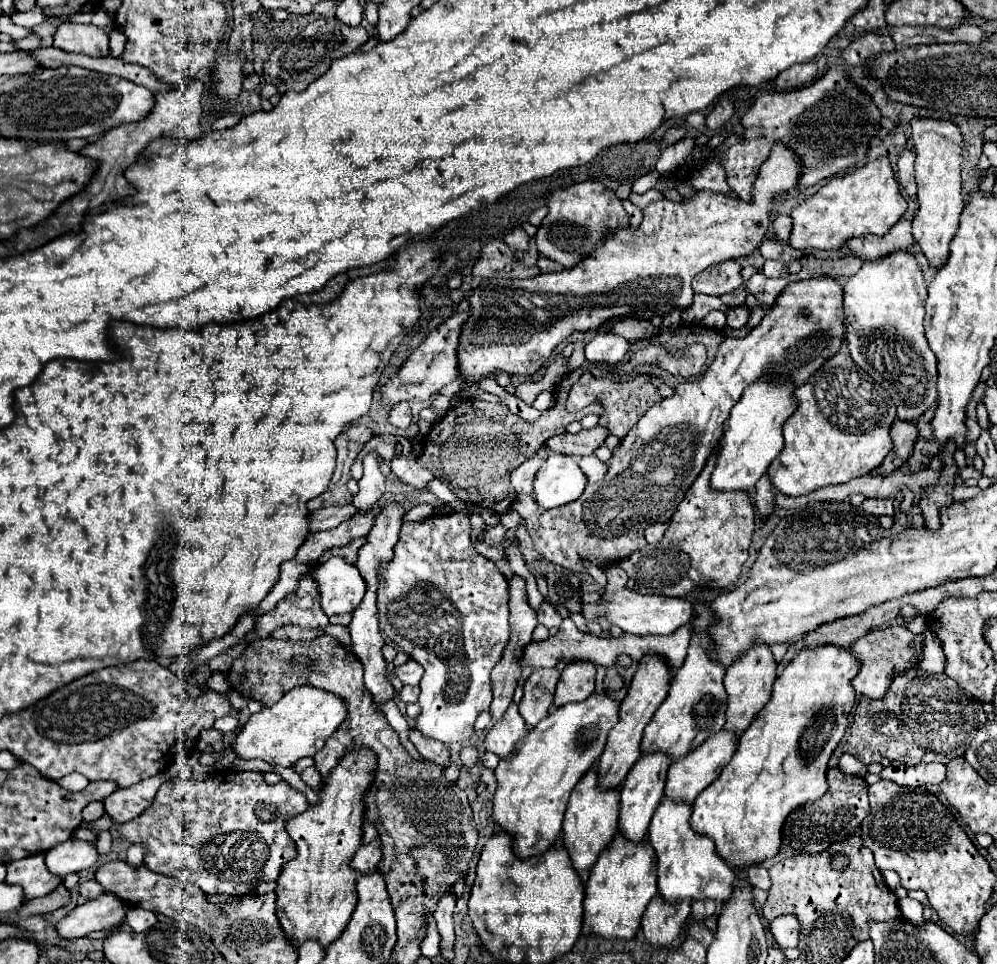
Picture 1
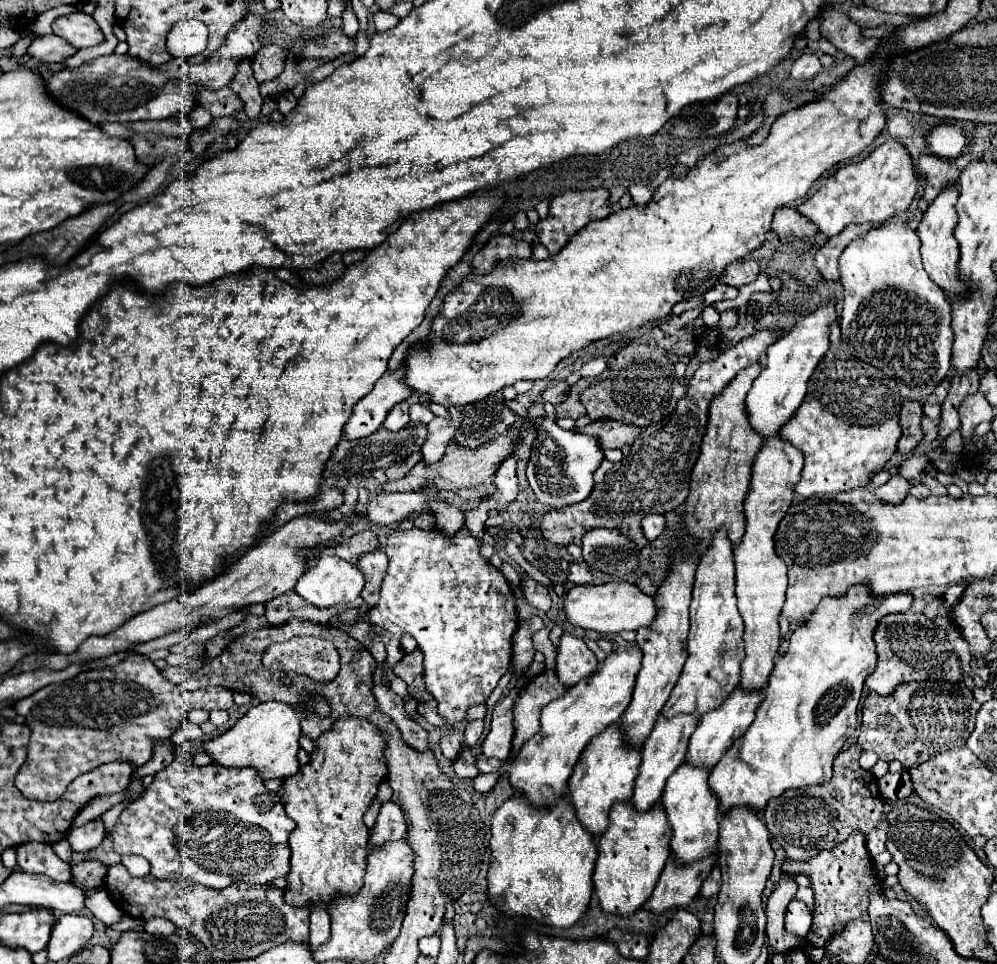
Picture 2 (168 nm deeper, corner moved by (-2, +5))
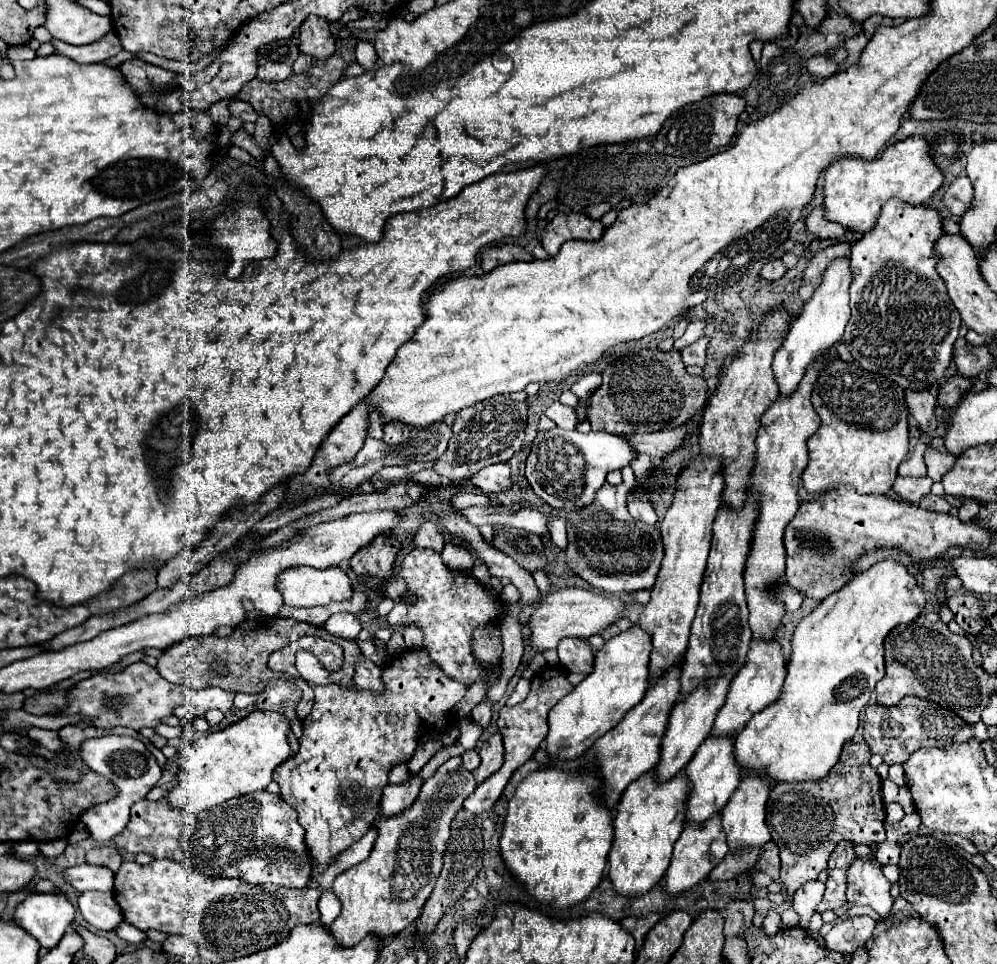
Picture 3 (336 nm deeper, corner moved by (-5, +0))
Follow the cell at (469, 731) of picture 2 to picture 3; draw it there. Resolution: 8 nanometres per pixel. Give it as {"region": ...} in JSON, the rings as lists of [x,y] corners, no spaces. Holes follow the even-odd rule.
{"region":[[[482,701],[482,703],[478,703],[474,709],[472,709],[472,719],[476,719],[482,727],[488,727],[488,723],[490,723],[490,717],[492,717],[492,713],[490,713],[490,707],[492,707],[492,703],[490,701]]]}

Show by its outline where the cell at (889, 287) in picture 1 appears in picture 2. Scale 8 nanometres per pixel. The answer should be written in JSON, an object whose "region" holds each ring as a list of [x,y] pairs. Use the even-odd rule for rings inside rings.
{"region":[[[891,220],[889,224],[873,228],[865,238],[857,238],[845,248],[845,252],[839,258],[839,270],[841,270],[841,284],[845,288],[843,310],[839,320],[843,346],[855,358],[867,360],[877,368],[885,370],[889,376],[893,376],[905,400],[915,400],[915,402],[927,400],[927,396],[933,394],[937,384],[949,372],[953,330],[951,330],[951,310],[947,296],[929,278],[929,274],[921,264],[919,238],[915,230],[911,230],[901,220]]]}

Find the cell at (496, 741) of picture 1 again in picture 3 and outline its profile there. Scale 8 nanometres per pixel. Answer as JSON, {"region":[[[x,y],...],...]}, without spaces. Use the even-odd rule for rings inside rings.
{"region":[[[496,733],[490,737],[490,741],[486,741],[480,747],[480,759],[482,763],[472,771],[476,783],[482,783],[484,779],[488,779],[492,773],[496,773],[502,767],[504,761],[504,747],[502,747],[502,735]]]}

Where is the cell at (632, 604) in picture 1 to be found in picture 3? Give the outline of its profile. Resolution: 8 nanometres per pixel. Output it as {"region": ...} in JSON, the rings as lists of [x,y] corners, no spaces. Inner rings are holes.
{"region":[[[564,587],[558,591],[552,591],[544,595],[538,603],[538,607],[532,611],[528,619],[528,645],[542,653],[546,649],[554,649],[560,639],[564,637],[582,637],[588,639],[590,635],[600,635],[610,623],[616,623],[624,615],[624,603],[618,599],[602,597],[590,589],[578,589],[578,587]]]}

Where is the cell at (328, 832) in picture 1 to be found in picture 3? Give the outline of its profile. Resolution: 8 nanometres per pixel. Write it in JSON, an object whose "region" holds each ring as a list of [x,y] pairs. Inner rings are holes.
{"region":[[[406,649],[392,657],[388,665],[382,667],[384,691],[364,691],[356,687],[342,687],[328,683],[324,687],[314,685],[314,707],[310,715],[302,721],[300,749],[288,757],[280,767],[276,767],[272,779],[280,785],[280,797],[298,811],[298,823],[306,829],[308,851],[314,865],[328,865],[340,851],[356,843],[380,817],[382,789],[388,783],[388,771],[396,763],[406,763],[412,759],[420,727],[436,727],[446,731],[454,721],[454,705],[464,697],[466,685],[450,679],[430,657],[426,649]]]}

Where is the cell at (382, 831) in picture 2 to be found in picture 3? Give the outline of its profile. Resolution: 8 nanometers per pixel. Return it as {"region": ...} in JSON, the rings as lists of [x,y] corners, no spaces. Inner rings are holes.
{"region":[[[416,773],[416,775],[410,775],[410,779],[406,779],[404,783],[386,785],[384,793],[382,793],[382,815],[384,817],[398,815],[406,807],[410,807],[412,801],[418,797],[422,783],[424,783],[424,779]]]}

